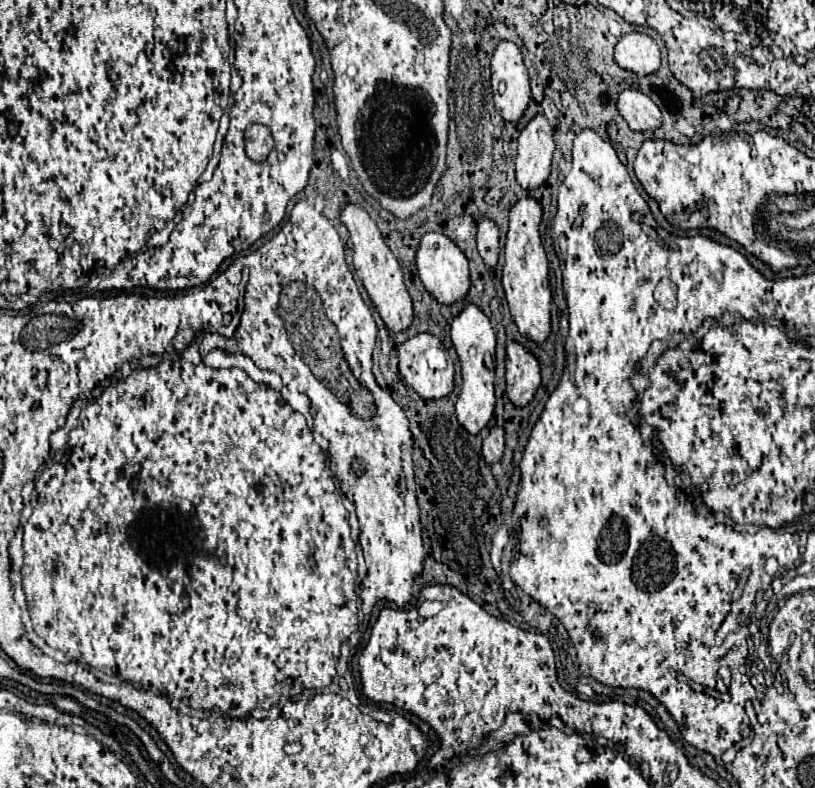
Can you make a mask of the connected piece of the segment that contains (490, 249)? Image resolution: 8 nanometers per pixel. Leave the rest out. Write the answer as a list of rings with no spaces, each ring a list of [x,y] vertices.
[[[483,219],[477,227],[477,249],[487,267],[495,267],[499,259],[499,227],[491,219]]]

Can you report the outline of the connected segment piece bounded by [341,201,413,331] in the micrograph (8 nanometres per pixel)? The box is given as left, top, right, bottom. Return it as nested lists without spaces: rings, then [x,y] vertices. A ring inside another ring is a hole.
[[[347,201],[341,207],[341,221],[349,229],[349,235],[351,235],[351,241],[353,241],[353,251],[355,251],[353,253],[353,265],[355,265],[355,271],[357,271],[359,279],[363,281],[363,287],[369,293],[373,305],[377,307],[381,319],[393,331],[407,329],[413,323],[411,297],[409,297],[407,287],[403,283],[403,271],[399,267],[395,255],[391,253],[391,249],[385,245],[377,223],[371,219],[371,215],[363,207],[359,207],[359,205],[351,203],[351,201]]]

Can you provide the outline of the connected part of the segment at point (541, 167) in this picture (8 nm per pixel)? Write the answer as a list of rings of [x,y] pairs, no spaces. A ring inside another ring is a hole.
[[[537,113],[519,133],[515,173],[517,183],[525,189],[537,189],[543,185],[551,171],[551,157],[555,151],[553,129],[545,115]]]

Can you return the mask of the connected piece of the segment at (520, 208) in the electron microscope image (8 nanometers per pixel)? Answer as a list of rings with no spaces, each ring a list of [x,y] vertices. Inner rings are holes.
[[[523,197],[509,209],[509,231],[505,241],[505,265],[503,265],[503,289],[509,311],[519,327],[519,333],[535,343],[543,343],[551,331],[551,291],[547,287],[549,261],[539,237],[541,205],[535,197]]]

